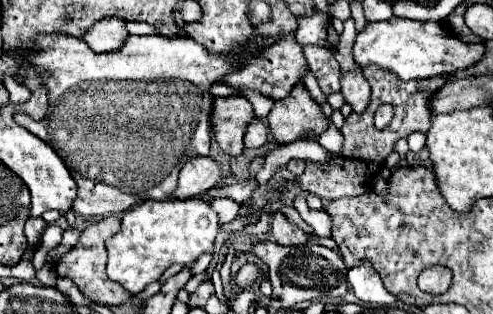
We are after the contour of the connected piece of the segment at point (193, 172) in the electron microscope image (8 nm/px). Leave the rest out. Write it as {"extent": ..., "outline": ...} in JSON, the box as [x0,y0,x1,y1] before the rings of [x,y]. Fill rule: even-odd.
{"extent":[174,157,222,199],"outline":[[[212,157],[190,159],[180,169],[180,181],[178,181],[178,189],[174,191],[174,197],[190,199],[190,197],[202,195],[208,189],[216,187],[220,177],[222,177],[222,167]]]}

